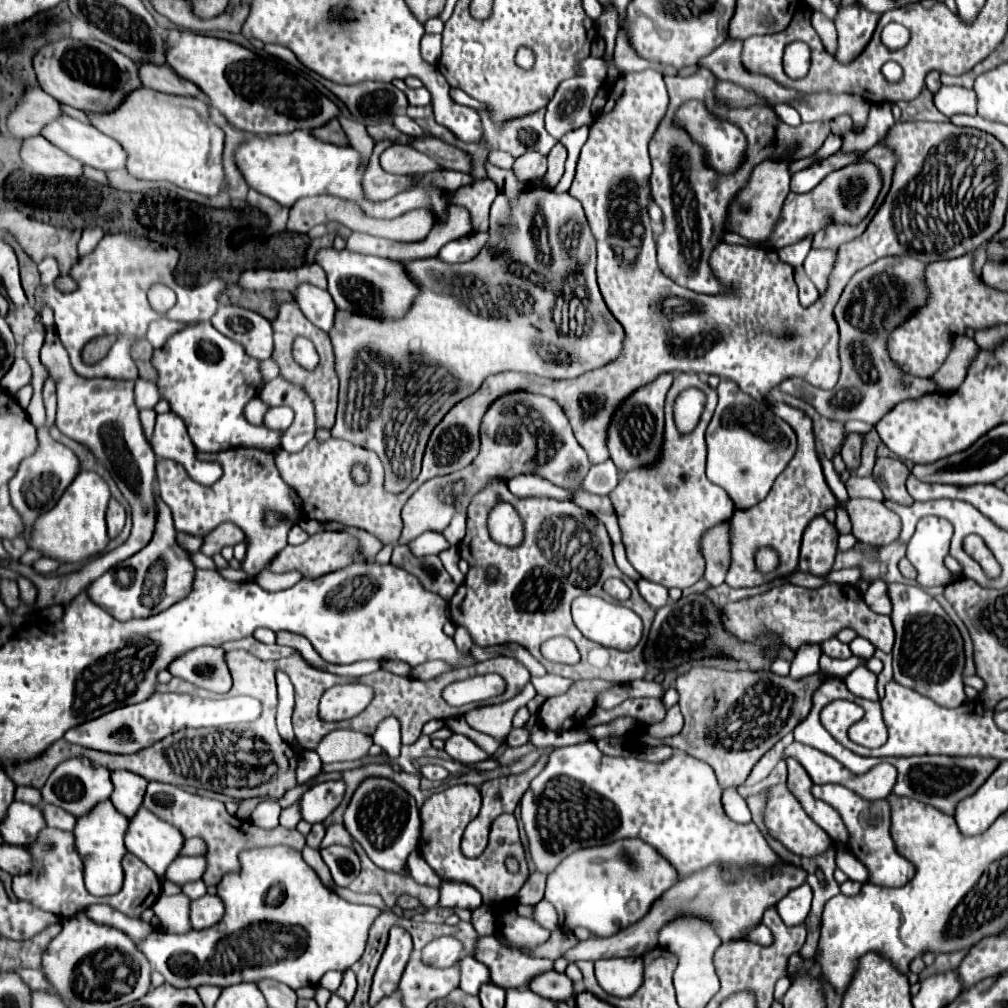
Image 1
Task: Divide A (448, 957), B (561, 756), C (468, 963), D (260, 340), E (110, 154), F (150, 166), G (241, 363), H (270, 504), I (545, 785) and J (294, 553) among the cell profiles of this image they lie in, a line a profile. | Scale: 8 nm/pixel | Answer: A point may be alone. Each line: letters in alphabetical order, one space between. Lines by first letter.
A
B I
C
D
E
F
G
H
J

